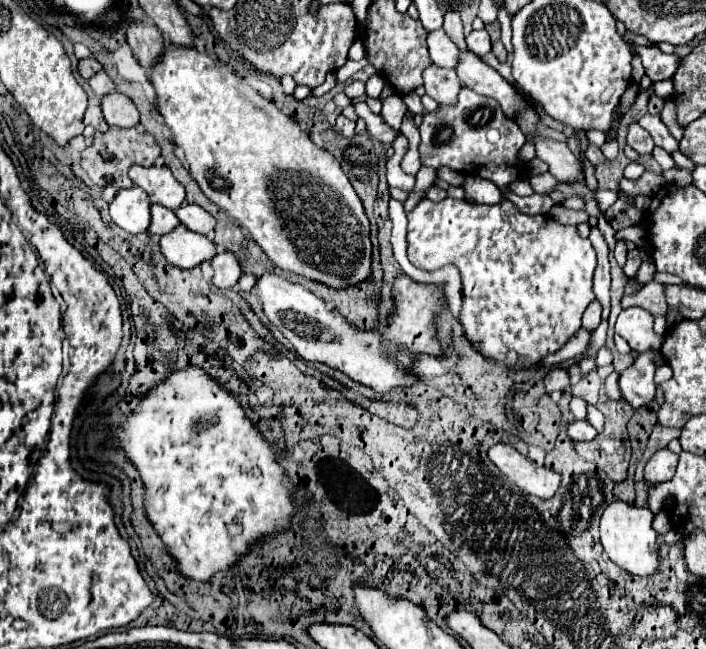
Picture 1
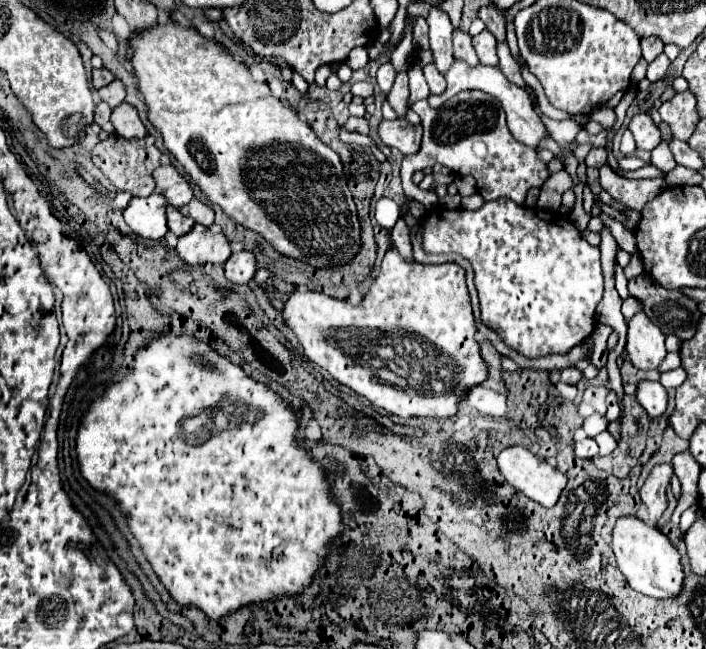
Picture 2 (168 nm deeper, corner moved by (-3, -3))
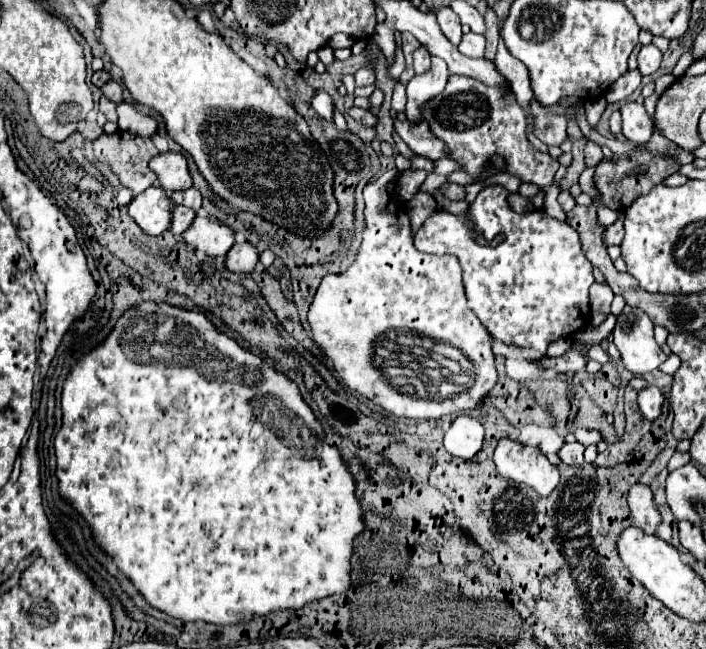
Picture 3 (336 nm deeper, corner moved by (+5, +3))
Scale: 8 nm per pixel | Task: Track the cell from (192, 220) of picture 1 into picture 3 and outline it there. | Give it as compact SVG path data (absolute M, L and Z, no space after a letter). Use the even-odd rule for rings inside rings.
M187 188L187 190L177 190L171 194L175 204L183 204L187 208L199 210L201 208L201 192L197 188Z

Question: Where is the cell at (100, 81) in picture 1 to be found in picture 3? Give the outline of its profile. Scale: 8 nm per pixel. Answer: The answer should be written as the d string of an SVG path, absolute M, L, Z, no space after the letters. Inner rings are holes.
M109 80L103 88L103 94L109 98L109 100L113 100L113 102L123 102L123 90L121 90L121 86L117 84L117 82L113 82L113 80Z

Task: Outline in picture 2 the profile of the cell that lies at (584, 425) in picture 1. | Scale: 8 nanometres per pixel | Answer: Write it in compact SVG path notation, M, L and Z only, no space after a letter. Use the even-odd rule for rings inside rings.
M583 438L579 442L575 442L575 454L581 458L593 458L597 454L597 442L593 438Z

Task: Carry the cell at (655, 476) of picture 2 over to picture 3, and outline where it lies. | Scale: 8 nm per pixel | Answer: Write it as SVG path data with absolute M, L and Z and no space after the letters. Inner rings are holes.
M635 484L629 490L629 508L633 514L633 526L641 528L645 534L655 534L661 522L661 514L653 504L651 488L645 484Z

